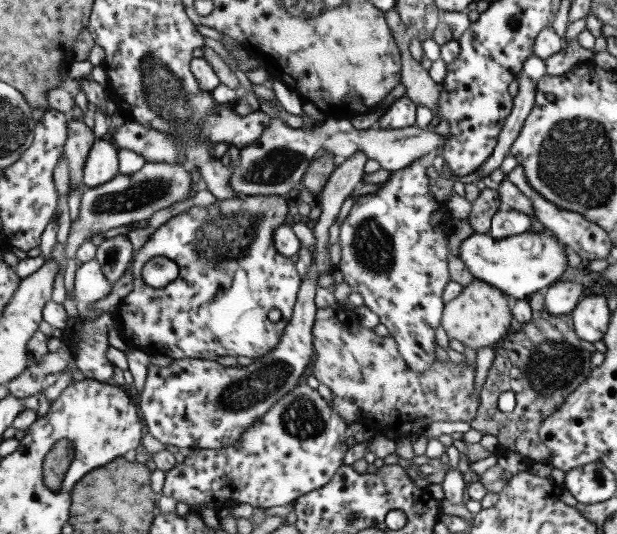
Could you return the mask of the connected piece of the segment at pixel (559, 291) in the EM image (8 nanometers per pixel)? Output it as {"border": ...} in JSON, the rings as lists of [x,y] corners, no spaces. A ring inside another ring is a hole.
{"border":[[[569,280],[557,281],[543,290],[545,309],[549,315],[568,315],[584,296],[581,284]]]}

